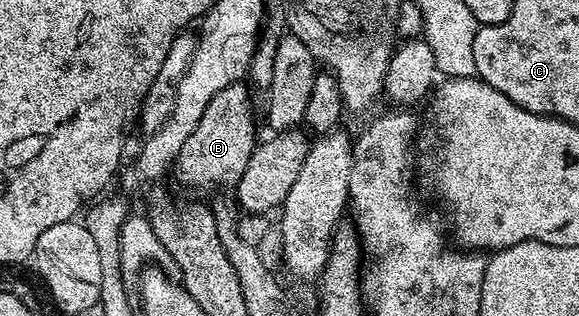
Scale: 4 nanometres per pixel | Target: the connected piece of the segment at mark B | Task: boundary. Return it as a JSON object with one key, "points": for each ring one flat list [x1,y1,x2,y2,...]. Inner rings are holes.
{"points":[[245,85,223,87,206,106,197,129,186,139,174,164,174,173,180,176,182,184,212,191,217,187,234,187,242,179,242,171,246,171,246,163,250,163,250,155,258,144,252,93]]}

